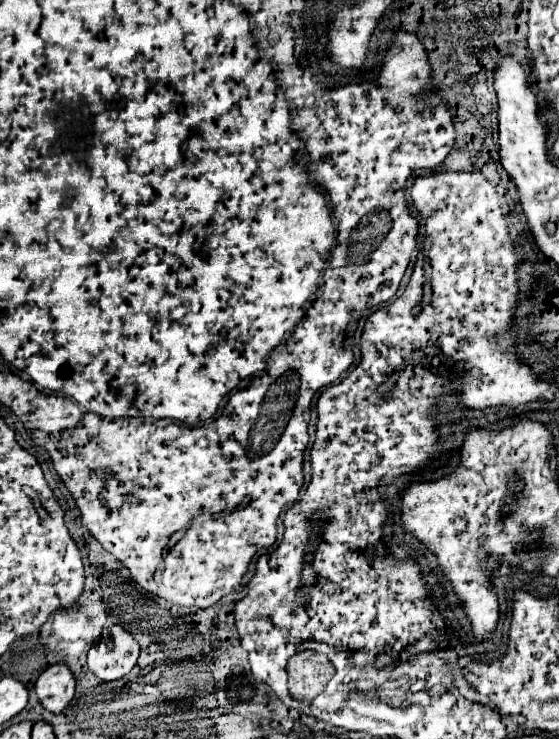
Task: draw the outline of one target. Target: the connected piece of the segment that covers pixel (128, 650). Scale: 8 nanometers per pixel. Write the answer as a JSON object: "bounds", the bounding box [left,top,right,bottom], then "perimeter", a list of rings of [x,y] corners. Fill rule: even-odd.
{"bounds":[88,624,138,682],"perimeter":[[[114,624],[90,648],[88,670],[104,682],[120,680],[136,666],[138,652],[138,642],[122,626]]]}

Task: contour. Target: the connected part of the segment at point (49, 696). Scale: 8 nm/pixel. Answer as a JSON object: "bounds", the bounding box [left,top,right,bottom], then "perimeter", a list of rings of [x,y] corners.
{"bounds":[34,664,74,714],"perimeter":[[[54,664],[38,676],[34,692],[48,712],[60,714],[74,698],[74,686],[72,672],[64,664]]]}

